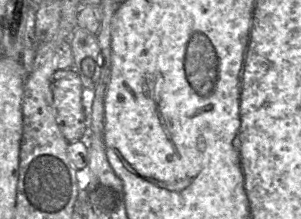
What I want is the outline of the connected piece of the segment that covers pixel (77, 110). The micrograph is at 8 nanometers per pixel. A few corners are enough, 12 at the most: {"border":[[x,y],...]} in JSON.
{"border":[[74,69],[56,70],[53,105],[67,142],[85,140],[87,91]]}

